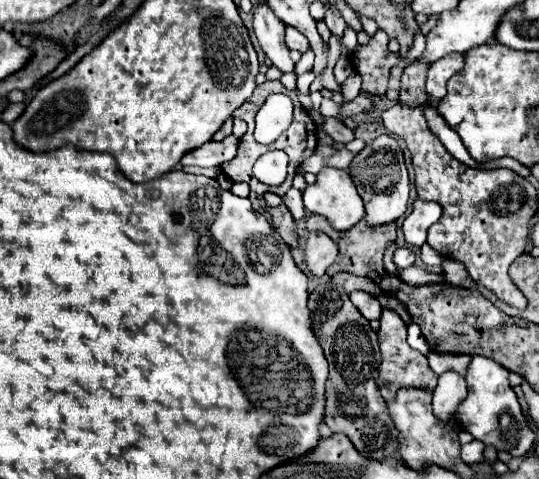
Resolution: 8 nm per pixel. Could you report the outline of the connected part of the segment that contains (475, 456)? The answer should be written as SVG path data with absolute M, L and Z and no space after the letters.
M470 441L468 445L462 445L462 451L460 451L460 457L464 463L478 463L482 461L482 451L484 451L484 445L482 441Z

